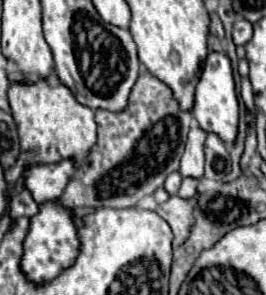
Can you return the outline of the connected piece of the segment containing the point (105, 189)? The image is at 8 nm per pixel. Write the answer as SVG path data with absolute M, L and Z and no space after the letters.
M141 69L129 93L129 103L123 111L113 113L107 109L97 109L95 119L97 119L97 143L91 147L87 155L87 169L83 165L79 175L67 185L67 191L59 197L59 201L65 207L113 207L113 209L133 207L145 195L151 195L157 187L161 187L169 173L179 171L179 161L185 149L187 131L191 127L193 115L191 111L183 111L179 107L179 101L173 97L171 87L165 85L155 75L151 75L147 69Z

